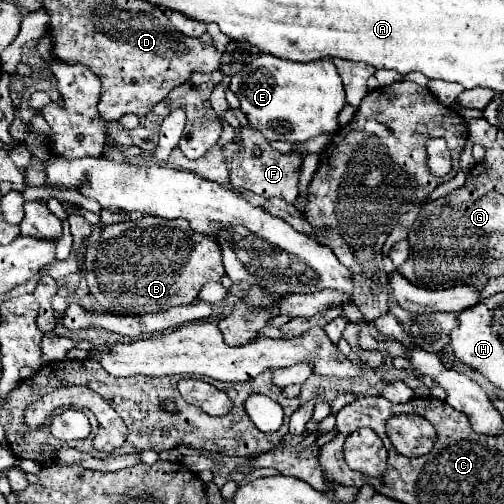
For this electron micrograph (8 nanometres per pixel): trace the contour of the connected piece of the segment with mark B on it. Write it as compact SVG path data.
M140 216L128 224L110 224L100 240L86 248L84 272L90 294L112 314L148 314L168 310L192 302L206 282L222 282L224 266L220 264L220 248L206 236L194 236L186 220L160 220L156 216Z

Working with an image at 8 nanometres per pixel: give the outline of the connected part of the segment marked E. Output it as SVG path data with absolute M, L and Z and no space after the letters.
M260 54L252 64L232 76L230 88L240 98L240 110L250 126L260 130L268 140L304 142L320 134L334 134L340 128L338 112L346 104L340 74L330 60L302 64Z

